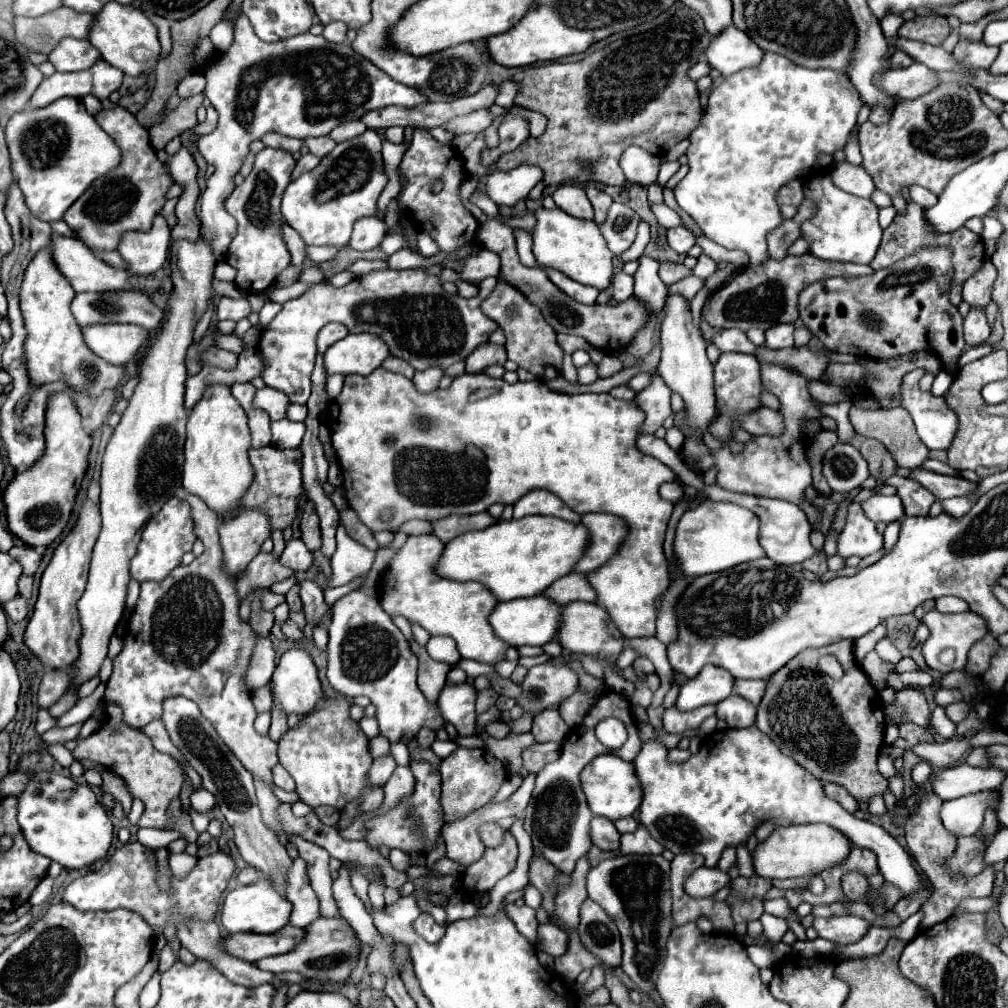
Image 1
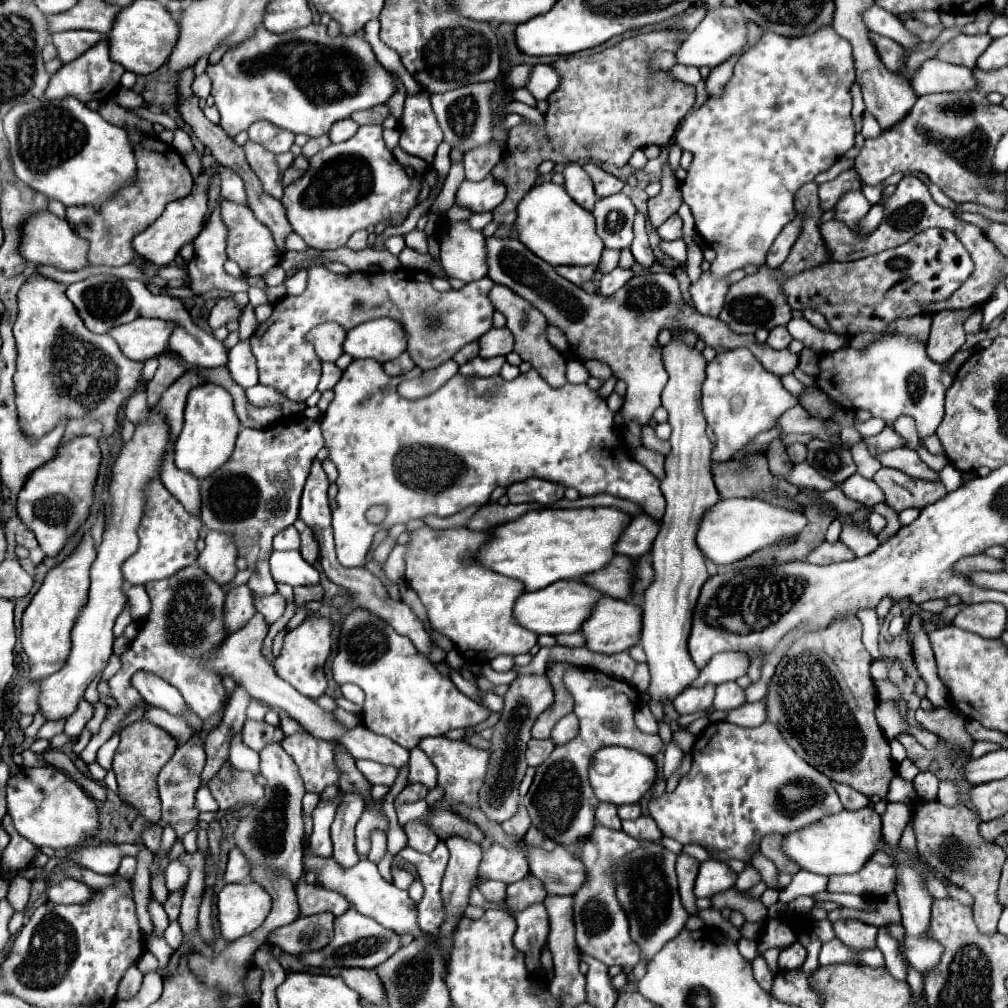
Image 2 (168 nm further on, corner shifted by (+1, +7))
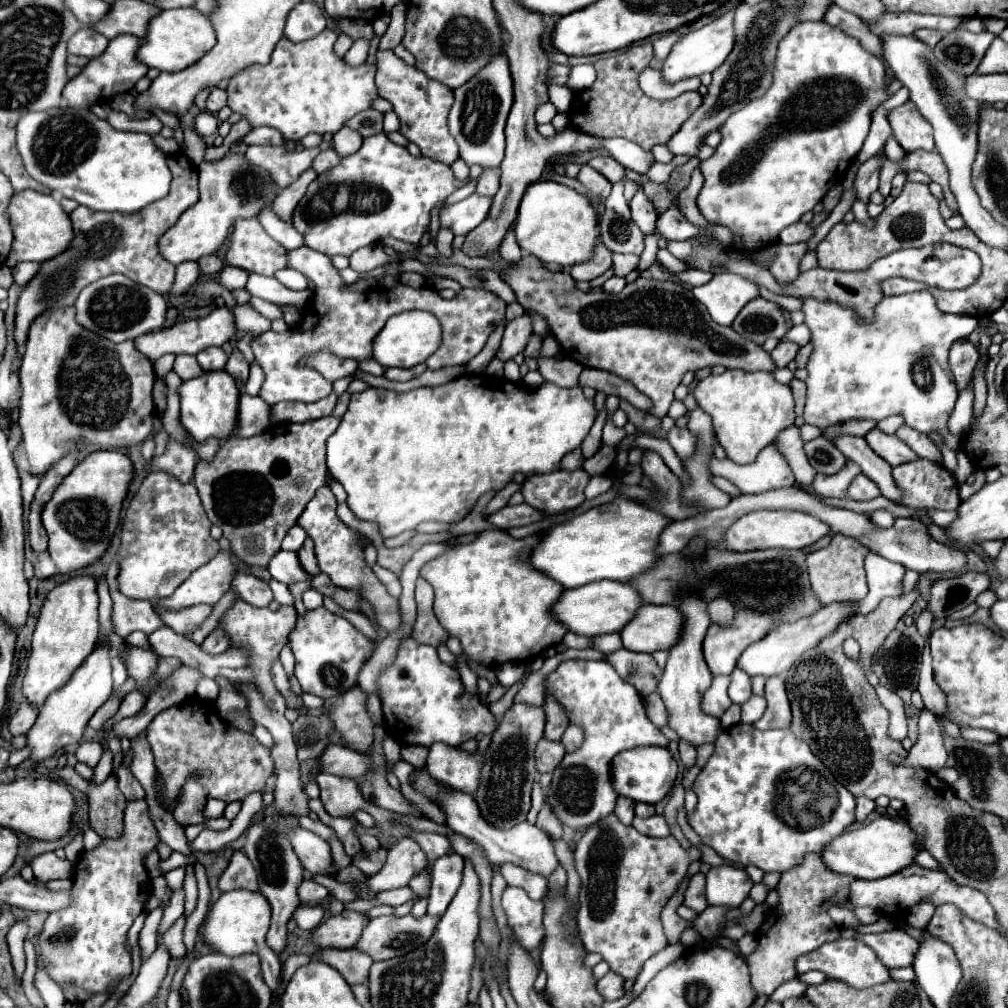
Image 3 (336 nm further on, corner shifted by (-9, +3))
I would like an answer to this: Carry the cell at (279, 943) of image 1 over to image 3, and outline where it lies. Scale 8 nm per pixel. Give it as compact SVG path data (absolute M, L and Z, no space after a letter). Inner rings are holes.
M346 911L342 915L330 917L318 929L314 929L314 941L318 947L348 949L354 947L362 935L362 929L368 925L370 917L364 917L356 911Z

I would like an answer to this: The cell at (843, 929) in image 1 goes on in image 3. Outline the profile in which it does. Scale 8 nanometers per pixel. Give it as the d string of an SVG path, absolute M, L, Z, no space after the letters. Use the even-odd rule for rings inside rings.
M892 929L880 935L860 935L858 939L872 947L880 961L884 961L884 965L888 965L890 969L910 967L918 951L918 941L902 929Z

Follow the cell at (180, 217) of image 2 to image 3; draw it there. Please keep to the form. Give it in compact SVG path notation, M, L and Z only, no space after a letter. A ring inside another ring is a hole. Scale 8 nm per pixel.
M232 153L226 155L218 161L204 161L198 165L198 173L200 173L200 199L196 205L192 205L188 211L182 213L182 217L178 219L178 223L174 227L170 227L164 237L160 239L160 253L164 255L164 259L168 259L174 265L180 265L184 261L196 261L202 255L214 255L220 251L220 247L226 243L230 229L234 227L234 223L238 219L252 219L258 217L258 213L266 207L272 205L274 197L278 195L278 185L272 181L272 175L260 167L260 165L252 165L244 155L240 153Z

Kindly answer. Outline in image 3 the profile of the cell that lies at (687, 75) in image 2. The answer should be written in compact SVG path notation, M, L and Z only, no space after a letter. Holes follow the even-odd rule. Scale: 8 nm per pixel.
M642 69L640 73L640 89L658 101L668 101L668 99L676 99L678 95L686 93L686 91L696 91L700 87L700 77L690 77L672 85L664 85L664 81L660 81L660 73L654 69Z

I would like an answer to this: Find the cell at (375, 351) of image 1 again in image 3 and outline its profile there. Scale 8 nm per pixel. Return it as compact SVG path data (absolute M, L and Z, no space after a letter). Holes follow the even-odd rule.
M404 311L400 315L394 315L384 329L380 331L380 337L376 337L374 345L374 359L384 367L414 367L418 363L424 363L442 343L442 327L440 321L428 313L428 311Z

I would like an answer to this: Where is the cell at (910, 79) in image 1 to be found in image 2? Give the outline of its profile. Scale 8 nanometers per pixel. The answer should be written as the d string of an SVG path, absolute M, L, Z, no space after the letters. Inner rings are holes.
M926 59L910 79L910 87L916 95L944 93L956 89L972 89L972 71L962 65L950 65L940 59Z

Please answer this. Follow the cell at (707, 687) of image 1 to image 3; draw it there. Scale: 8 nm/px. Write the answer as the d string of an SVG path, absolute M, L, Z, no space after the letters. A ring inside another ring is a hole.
M856 601L830 603L830 605L820 607L816 613L812 613L808 617L796 619L792 623L782 623L782 625L774 627L772 631L768 631L760 641L756 641L756 643L750 645L742 653L742 657L738 661L738 667L744 669L750 677L754 677L754 675L764 675L764 677L784 675L802 653L806 653L808 649L814 649L824 637L832 635L838 629L838 625L842 625L844 621L848 621L850 617L854 617L856 609L858 609Z

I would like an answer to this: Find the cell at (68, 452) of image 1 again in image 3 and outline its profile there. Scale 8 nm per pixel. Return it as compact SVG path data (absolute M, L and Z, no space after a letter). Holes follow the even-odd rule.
M94 451L84 457L74 471L58 485L54 497L42 513L42 523L48 531L48 553L60 573L72 573L98 561L120 525L122 503L132 481L132 461L120 451ZM64 503L64 513L62 513Z

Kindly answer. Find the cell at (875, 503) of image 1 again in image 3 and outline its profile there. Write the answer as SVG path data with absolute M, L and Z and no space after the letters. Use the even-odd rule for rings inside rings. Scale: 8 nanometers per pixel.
M860 473L860 475L856 475L854 481L850 483L846 497L848 497L848 499L856 499L856 501L868 501L868 499L874 499L874 497L878 497L878 495L880 495L878 485L876 485L872 479L868 479L864 473Z

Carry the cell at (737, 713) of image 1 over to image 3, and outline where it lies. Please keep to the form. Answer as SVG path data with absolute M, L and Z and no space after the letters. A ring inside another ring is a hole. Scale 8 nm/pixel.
M734 669L732 675L730 675L730 689L728 689L728 695L732 699L732 703L738 703L742 705L744 701L748 701L748 697L752 695L752 683L750 683L750 677L742 671L742 669Z

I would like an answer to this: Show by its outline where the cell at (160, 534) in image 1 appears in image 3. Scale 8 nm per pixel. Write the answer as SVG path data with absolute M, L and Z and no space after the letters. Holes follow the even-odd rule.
M152 471L132 497L120 533L118 591L130 599L158 601L170 597L190 573L208 563L220 551L210 537L208 521L194 483L180 483L166 471Z

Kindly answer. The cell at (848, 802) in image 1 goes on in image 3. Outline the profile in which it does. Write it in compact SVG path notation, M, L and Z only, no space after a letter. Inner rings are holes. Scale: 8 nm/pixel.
M858 797L856 799L856 821L864 821L872 811L874 811L874 801L872 799L866 799L866 797Z

